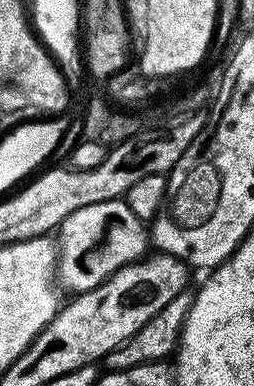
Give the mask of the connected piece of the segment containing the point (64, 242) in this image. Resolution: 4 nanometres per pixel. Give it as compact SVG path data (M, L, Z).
M122 199L100 201L100 205L84 205L84 209L76 209L72 217L68 217L56 232L58 244L58 282L63 288L67 287L70 293L81 293L96 289L96 285L106 282L112 273L116 273L124 265L141 259L147 254L148 227L143 220L128 209Z

